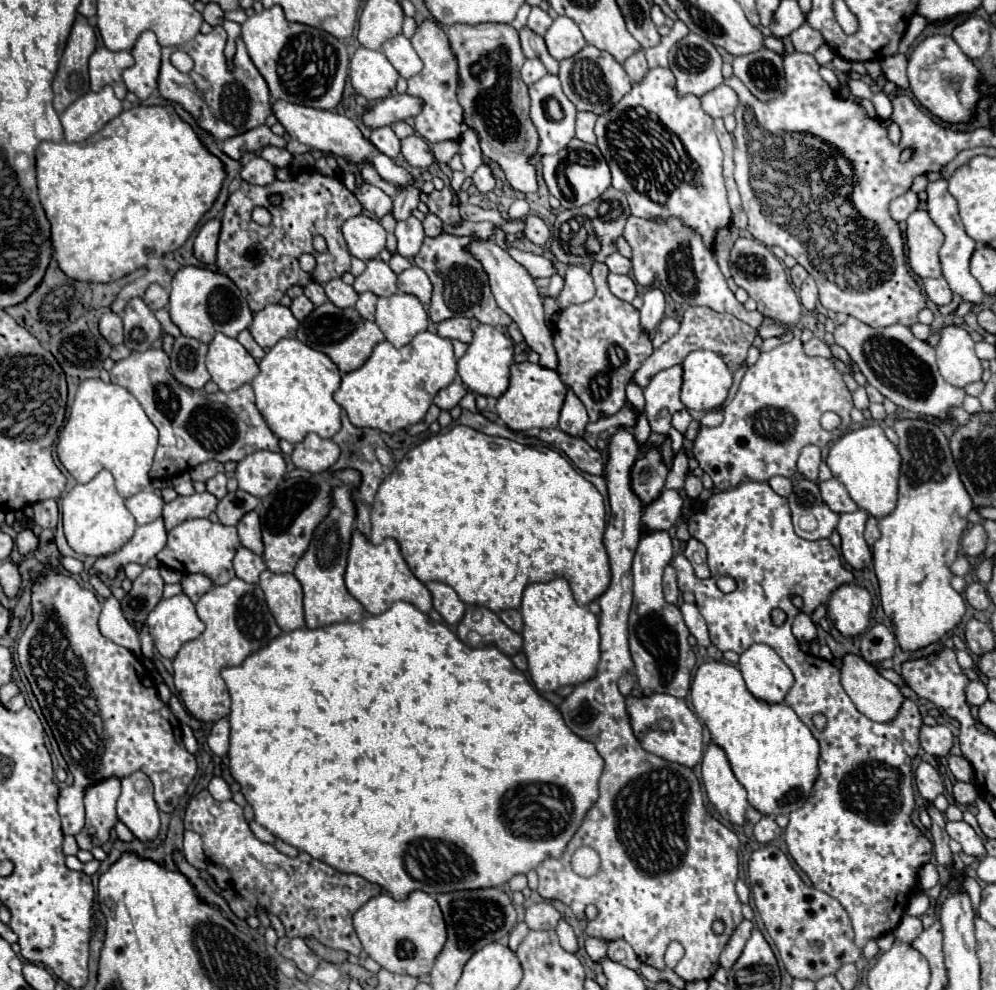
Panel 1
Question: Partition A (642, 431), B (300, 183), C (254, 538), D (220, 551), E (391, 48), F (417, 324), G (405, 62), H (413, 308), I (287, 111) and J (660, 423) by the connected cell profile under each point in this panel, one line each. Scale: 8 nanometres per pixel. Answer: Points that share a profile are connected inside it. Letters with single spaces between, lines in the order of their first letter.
A
B
C
D
E G
F H
I
J

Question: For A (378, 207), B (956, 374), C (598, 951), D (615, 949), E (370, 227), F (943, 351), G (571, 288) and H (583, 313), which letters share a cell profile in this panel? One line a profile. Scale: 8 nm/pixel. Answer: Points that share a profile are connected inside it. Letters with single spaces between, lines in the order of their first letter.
A
B F
C
D
E
G
H

